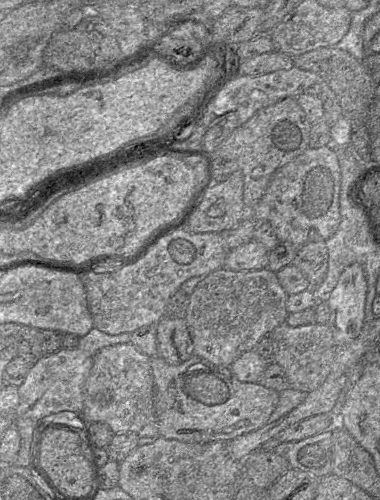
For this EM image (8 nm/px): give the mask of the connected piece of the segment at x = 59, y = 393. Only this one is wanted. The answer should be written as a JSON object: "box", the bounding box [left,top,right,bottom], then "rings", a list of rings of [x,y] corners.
{"box":[16,348,93,423],"rings":[[[61,348],[52,355],[42,356],[34,366],[31,366],[24,383],[18,388],[20,402],[16,417],[42,423],[47,416],[55,413],[70,417],[81,415],[85,384],[92,366],[93,356],[88,356],[79,348]]]}

